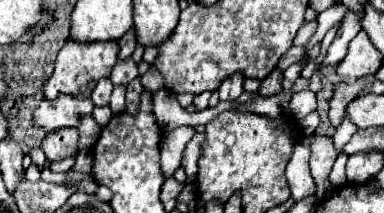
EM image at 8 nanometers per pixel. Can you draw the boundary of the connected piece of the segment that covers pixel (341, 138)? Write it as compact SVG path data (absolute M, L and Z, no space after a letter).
M345 116L343 124L337 128L337 132L335 132L335 136L333 136L333 140L335 140L335 150L337 150L337 152L343 152L345 142L349 142L355 132L357 132L357 126L353 126L353 124L349 122L349 118Z

